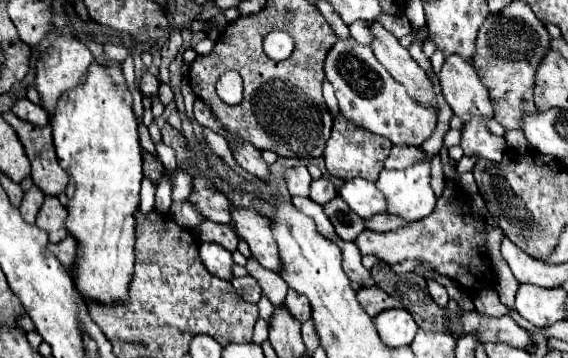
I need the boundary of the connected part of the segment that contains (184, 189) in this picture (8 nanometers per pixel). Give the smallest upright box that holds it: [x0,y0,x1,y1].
[164,168,194,202]

